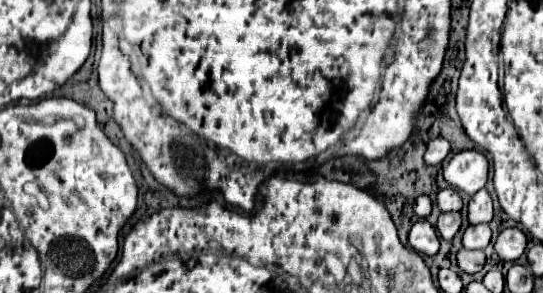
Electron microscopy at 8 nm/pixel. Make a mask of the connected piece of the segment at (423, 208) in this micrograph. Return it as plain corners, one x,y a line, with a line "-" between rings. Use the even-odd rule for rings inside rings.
420,195
420,197
416,197
414,213
416,213
418,217
426,219
426,217
430,215
430,211
432,211
432,201
430,201
430,197
428,197
428,195

